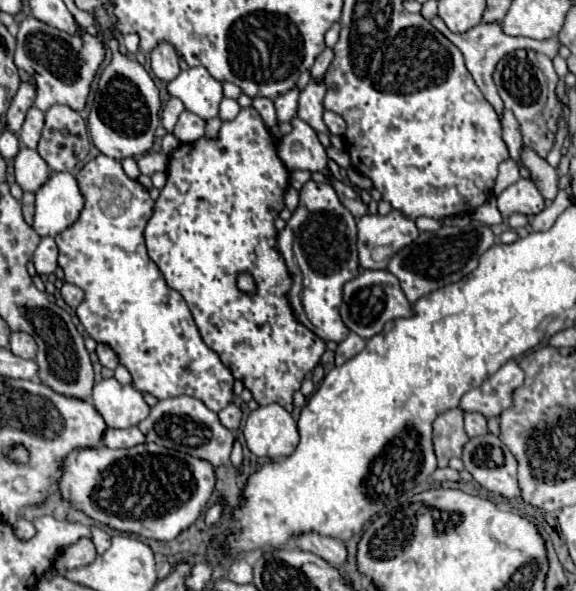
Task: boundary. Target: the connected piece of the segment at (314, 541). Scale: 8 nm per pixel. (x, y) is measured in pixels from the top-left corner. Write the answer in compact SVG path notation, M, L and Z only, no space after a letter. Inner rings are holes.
M304 534L304 538L296 538L296 546L312 552L332 566L344 566L348 560L348 550L344 542L336 542L334 538L320 538L320 534Z

